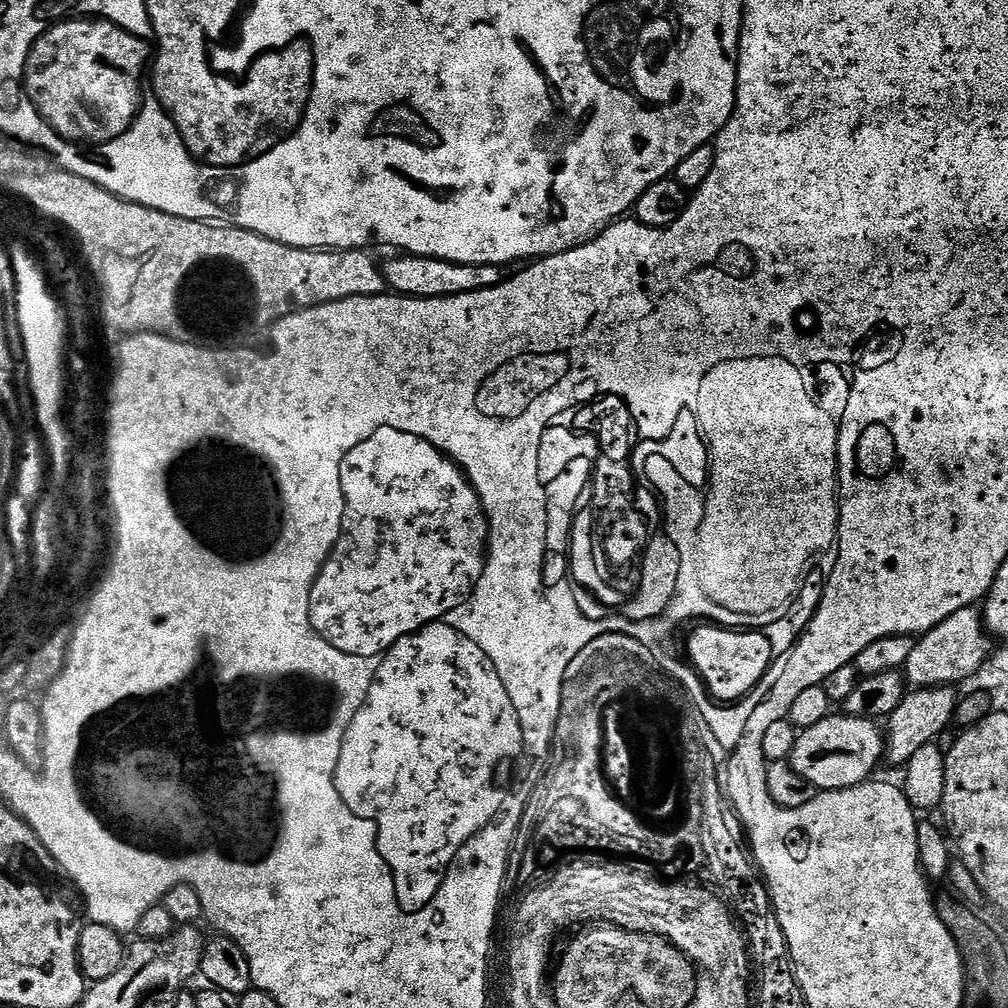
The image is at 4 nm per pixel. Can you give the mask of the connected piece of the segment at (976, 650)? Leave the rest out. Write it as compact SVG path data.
M976 606L963 608L916 640L914 651L910 658L906 658L902 672L913 689L960 686L984 665L993 651L994 640L984 626L981 609Z

